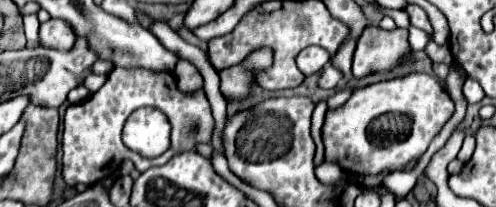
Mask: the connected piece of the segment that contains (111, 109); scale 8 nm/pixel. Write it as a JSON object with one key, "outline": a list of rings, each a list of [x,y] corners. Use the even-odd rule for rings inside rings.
{"outline":[[[116,67],[112,69],[112,73],[108,73],[106,83],[94,95],[66,109],[64,131],[62,131],[62,179],[70,187],[78,183],[94,185],[102,177],[112,175],[125,160],[132,161],[134,167],[142,173],[150,167],[164,165],[176,153],[194,149],[196,143],[210,143],[212,131],[214,131],[214,119],[204,91],[196,91],[190,95],[178,91],[172,73],[152,73],[144,69]],[[144,105],[160,109],[172,123],[172,147],[154,159],[143,158],[128,149],[122,141],[122,130],[126,119],[130,117],[132,111]]]}

